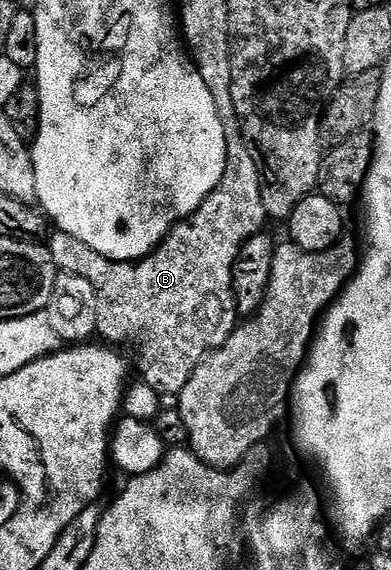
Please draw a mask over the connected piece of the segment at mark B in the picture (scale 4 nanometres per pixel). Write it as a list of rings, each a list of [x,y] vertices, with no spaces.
[[[231,132],[227,136],[227,167],[219,187],[183,221],[175,223],[166,237],[143,258],[135,262],[118,262],[93,252],[93,248],[81,244],[81,240],[62,232],[52,233],[46,239],[45,250],[50,261],[52,258],[62,273],[76,274],[89,280],[95,293],[95,328],[98,337],[103,337],[100,339],[107,344],[128,342],[135,349],[138,381],[149,384],[156,395],[173,396],[185,385],[196,363],[216,347],[223,346],[235,330],[237,314],[233,309],[235,295],[231,292],[231,265],[240,246],[252,234],[264,229],[263,222],[265,215],[259,168],[251,159],[242,138],[238,133]]]

